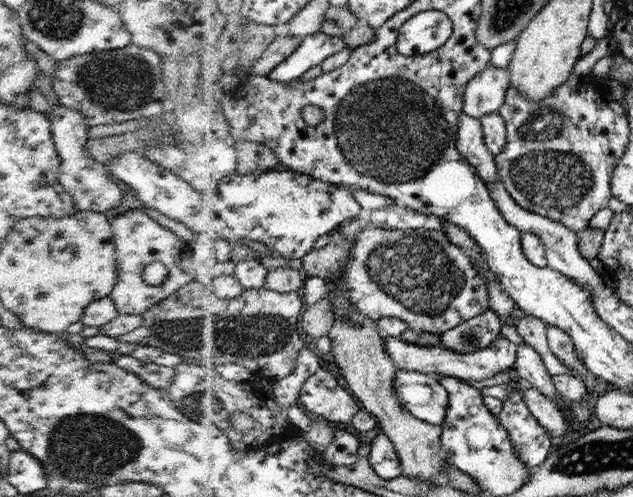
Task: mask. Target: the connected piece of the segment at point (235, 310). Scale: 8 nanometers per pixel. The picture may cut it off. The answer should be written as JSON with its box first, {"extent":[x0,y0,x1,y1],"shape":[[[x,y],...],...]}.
{"extent":[118,283,310,386],"shape":[[[205,283],[197,286],[184,286],[171,293],[166,299],[143,313],[142,323],[130,333],[118,337],[123,342],[159,347],[166,353],[176,354],[183,359],[183,367],[201,386],[215,366],[239,363],[251,369],[256,377],[280,381],[290,377],[299,366],[302,350],[310,341],[303,337],[300,315],[306,307],[301,291],[280,293],[273,289],[246,289],[236,299],[224,299]]]}

